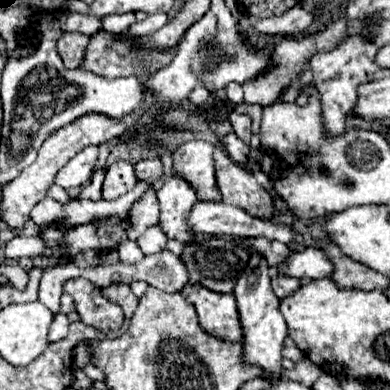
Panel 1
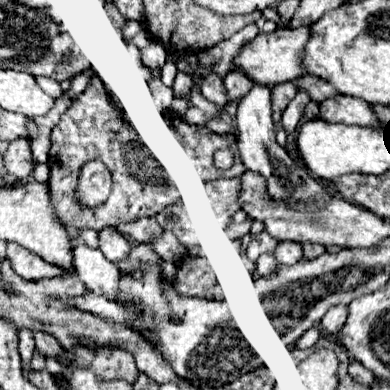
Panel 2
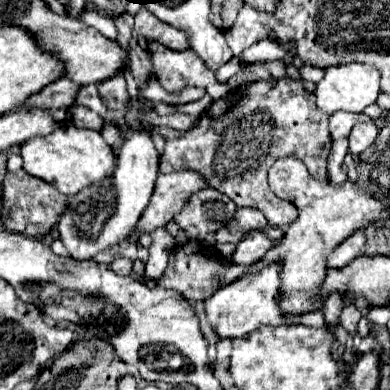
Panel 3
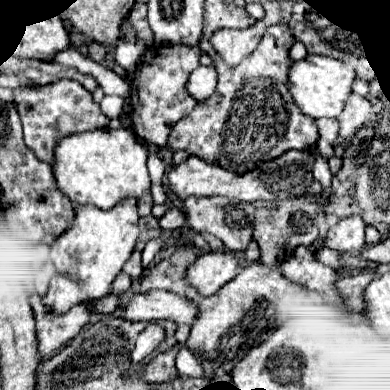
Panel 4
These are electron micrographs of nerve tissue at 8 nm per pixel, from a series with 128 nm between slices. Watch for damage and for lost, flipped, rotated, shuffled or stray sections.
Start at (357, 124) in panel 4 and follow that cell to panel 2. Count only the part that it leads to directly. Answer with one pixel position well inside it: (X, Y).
(16, 159)

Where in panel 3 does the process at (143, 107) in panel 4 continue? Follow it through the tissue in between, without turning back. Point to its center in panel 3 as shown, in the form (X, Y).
(181, 69)

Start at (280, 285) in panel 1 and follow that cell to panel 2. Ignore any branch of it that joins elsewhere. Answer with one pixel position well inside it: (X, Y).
(319, 90)

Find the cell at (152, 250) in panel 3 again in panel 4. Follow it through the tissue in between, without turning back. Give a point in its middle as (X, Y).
(174, 219)

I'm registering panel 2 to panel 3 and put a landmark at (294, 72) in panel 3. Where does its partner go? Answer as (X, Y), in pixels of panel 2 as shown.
(82, 80)

